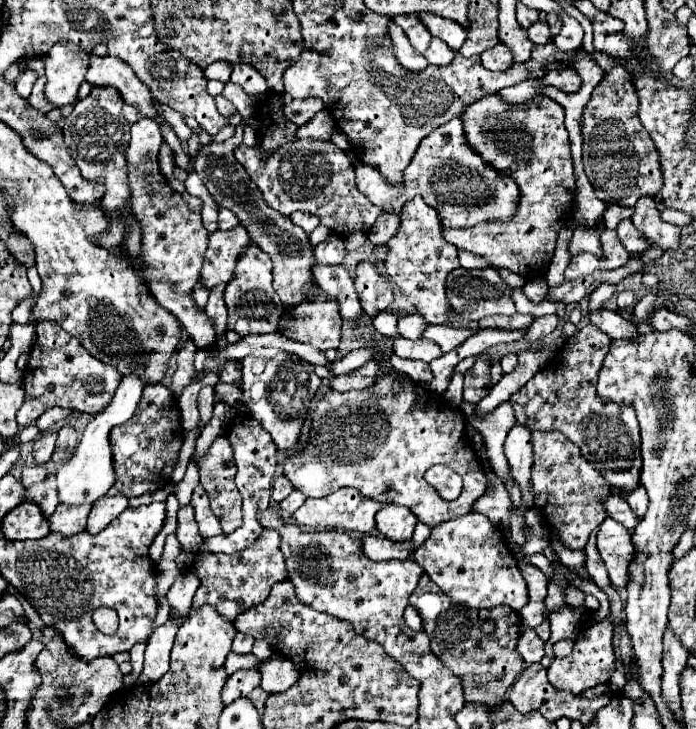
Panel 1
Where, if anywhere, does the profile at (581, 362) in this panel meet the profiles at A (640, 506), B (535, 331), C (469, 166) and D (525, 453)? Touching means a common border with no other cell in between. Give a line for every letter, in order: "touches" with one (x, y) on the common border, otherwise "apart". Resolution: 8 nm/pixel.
A: touches (633, 490)
B: apart
C: apart
D: touches (524, 426)

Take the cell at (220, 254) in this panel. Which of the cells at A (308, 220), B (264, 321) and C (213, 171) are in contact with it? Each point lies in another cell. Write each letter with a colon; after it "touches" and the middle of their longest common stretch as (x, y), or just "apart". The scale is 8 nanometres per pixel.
A: apart
B: touches (235, 262)
C: touches (246, 231)

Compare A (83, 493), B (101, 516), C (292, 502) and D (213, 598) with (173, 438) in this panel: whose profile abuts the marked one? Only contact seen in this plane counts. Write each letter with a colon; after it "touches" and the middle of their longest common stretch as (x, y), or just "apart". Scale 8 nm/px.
A: touches (109, 440)
B: touches (118, 492)
C: apart
D: apart

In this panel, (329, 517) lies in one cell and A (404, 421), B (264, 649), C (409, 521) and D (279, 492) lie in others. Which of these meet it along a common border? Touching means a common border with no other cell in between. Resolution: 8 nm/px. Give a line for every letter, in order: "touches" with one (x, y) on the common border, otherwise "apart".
A: touches (349, 487)
B: apart
C: touches (375, 514)
D: apart

